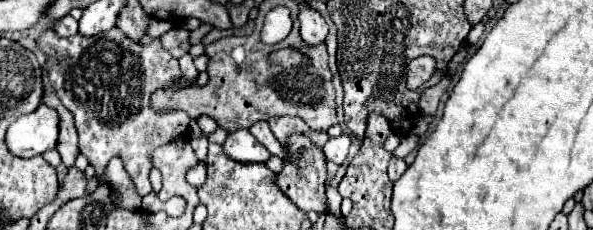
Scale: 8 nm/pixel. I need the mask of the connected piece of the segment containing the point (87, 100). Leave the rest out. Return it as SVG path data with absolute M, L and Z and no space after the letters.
M117 26L97 36L75 34L71 38L59 38L47 30L37 44L47 54L45 66L61 104L75 118L79 150L97 168L97 176L103 174L113 156L121 156L137 192L149 194L153 152L171 138L185 134L191 120L181 110L157 112L151 106L151 94L179 76L179 62L169 52L155 52L157 46L131 42Z

